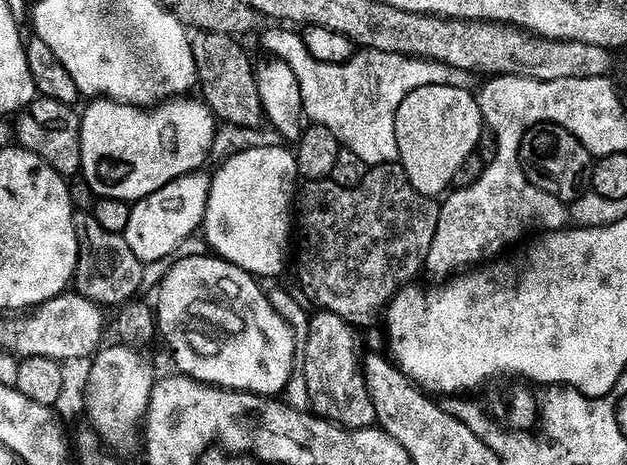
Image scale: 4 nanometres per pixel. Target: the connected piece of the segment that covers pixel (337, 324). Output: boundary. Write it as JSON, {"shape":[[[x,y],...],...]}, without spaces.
{"shape":[[[334,313],[314,314],[309,321],[309,334],[303,337],[305,389],[313,404],[312,412],[342,429],[374,428],[377,425],[375,403],[365,382],[363,352],[357,346],[358,330]]]}

